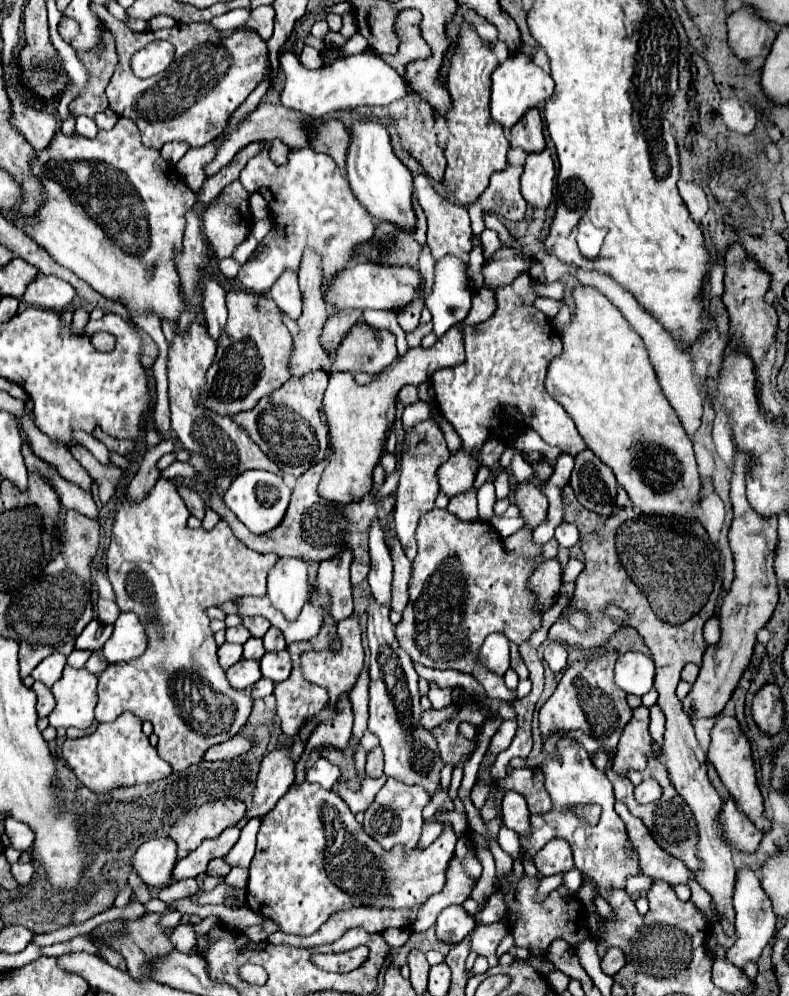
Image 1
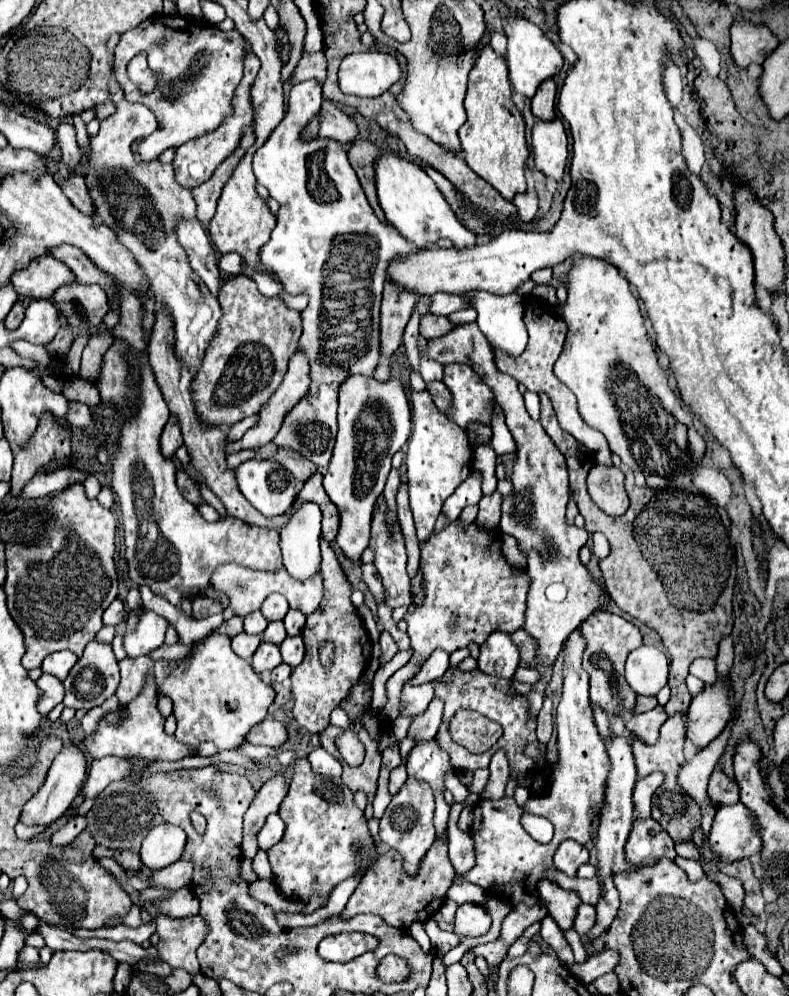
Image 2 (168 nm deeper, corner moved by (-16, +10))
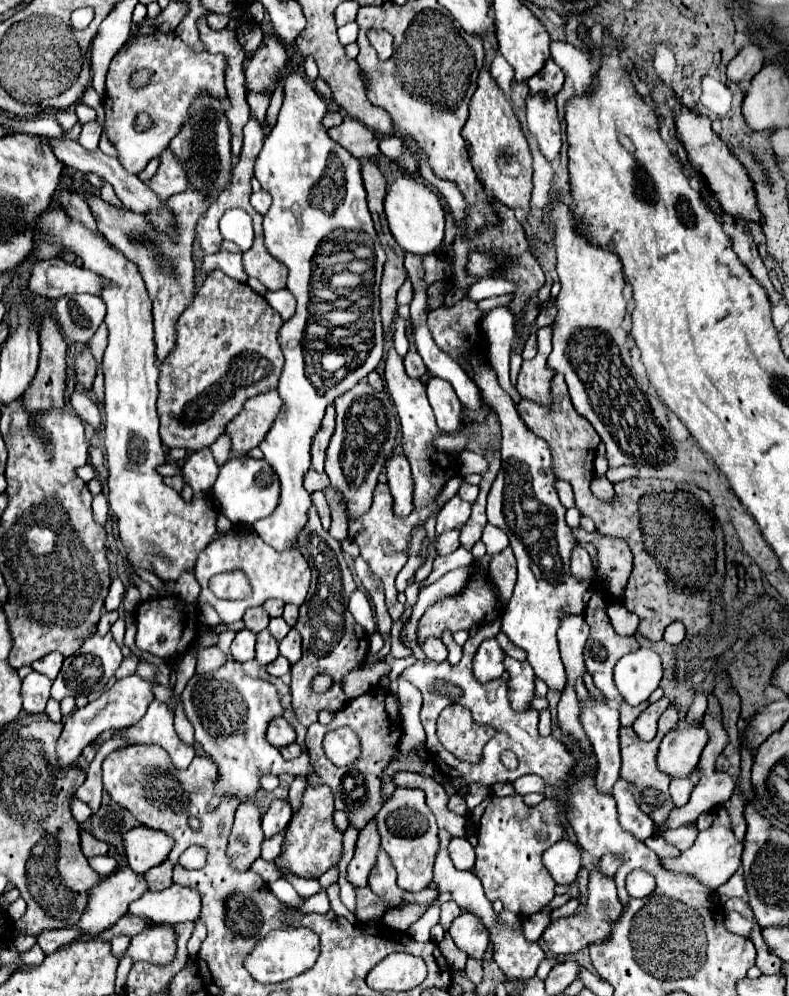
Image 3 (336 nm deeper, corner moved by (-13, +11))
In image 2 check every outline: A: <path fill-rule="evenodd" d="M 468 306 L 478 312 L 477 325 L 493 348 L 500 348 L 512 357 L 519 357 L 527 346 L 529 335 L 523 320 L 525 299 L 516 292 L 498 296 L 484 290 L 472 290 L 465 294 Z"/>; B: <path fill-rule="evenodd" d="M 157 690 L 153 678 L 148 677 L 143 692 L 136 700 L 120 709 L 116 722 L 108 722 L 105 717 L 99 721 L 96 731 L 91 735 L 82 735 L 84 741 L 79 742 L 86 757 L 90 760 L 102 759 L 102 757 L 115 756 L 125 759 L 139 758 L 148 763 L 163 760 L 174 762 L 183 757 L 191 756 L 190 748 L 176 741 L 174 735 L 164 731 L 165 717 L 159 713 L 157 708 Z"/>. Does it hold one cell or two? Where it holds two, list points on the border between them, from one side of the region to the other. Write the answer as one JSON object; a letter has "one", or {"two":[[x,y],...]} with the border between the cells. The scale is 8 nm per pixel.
{"A":"one","B":"one"}

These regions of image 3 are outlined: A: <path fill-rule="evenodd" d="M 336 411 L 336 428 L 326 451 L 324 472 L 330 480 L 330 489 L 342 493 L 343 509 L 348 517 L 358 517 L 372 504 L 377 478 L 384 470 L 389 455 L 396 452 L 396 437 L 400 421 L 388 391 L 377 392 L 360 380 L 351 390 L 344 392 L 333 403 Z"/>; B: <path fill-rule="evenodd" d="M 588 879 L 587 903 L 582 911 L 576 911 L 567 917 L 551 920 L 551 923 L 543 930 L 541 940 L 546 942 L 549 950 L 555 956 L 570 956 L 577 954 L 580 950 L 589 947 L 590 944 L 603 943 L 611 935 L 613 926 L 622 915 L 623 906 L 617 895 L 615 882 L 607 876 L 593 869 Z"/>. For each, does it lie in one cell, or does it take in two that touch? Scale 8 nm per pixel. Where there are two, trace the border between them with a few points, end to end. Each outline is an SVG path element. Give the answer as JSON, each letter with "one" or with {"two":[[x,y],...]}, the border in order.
{"A":"one","B":"one"}

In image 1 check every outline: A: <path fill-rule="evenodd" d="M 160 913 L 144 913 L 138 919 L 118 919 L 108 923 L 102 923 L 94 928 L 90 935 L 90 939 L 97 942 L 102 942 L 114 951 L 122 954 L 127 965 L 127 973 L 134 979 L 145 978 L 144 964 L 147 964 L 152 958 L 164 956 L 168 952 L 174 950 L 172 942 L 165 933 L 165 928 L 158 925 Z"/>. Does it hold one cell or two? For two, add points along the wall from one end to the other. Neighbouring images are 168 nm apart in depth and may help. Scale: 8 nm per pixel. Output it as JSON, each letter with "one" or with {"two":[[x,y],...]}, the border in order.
{"A":"one"}

